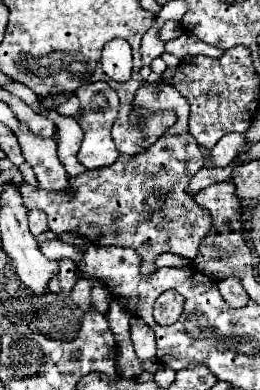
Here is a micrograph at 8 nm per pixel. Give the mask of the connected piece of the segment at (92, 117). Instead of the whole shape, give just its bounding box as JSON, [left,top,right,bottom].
[77,82,119,170]

